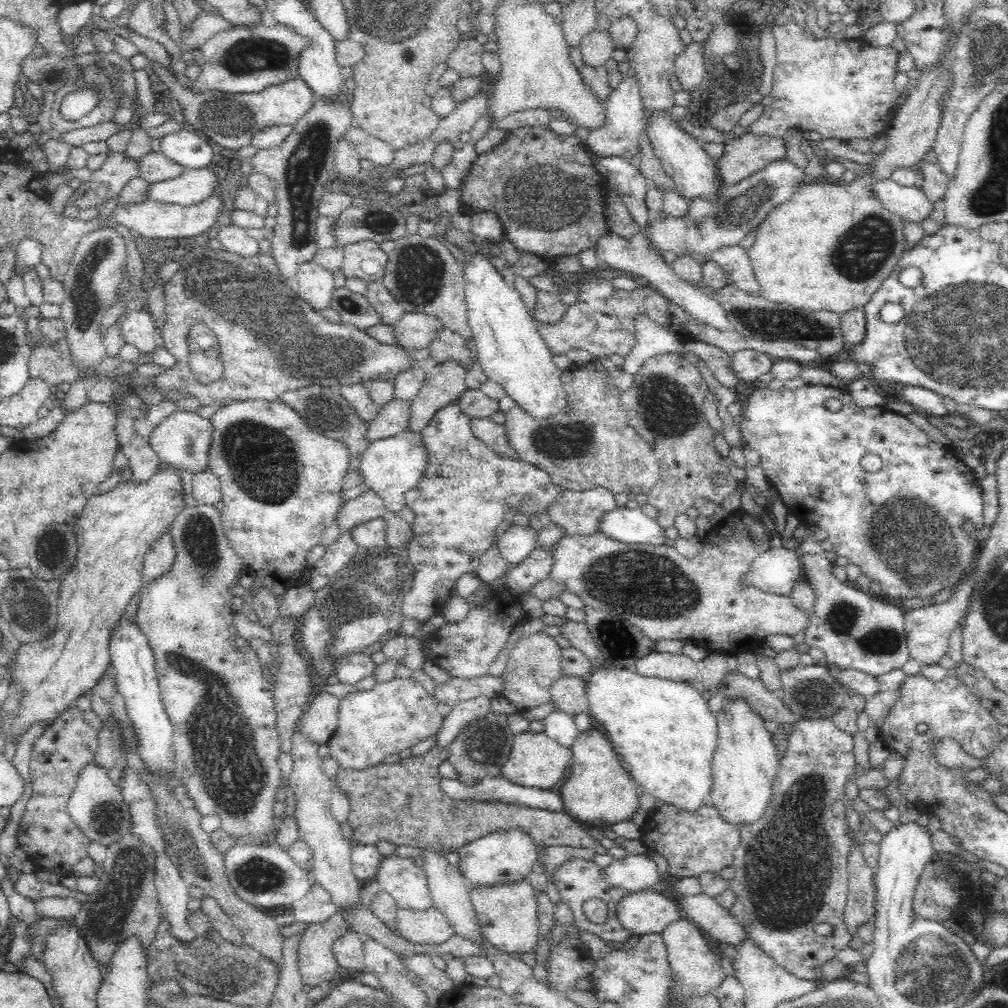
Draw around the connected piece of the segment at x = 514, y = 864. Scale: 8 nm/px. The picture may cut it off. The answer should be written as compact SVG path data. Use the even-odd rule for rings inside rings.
M520 828L488 833L456 849L459 856L458 870L469 888L524 881L536 864L538 847L532 836Z

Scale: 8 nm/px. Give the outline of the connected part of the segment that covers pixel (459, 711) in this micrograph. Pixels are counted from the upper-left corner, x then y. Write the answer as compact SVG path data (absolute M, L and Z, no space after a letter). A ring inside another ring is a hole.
M479 696L458 702L456 706L453 706L453 709L443 719L438 732L434 736L434 747L447 748L464 727L492 714L490 711L490 699L491 697Z

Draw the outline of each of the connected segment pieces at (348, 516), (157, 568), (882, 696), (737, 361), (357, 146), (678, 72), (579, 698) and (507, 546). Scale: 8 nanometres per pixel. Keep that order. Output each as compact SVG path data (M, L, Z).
M367 490L354 500L342 505L337 516L340 530L352 531L357 525L383 517L387 512L384 501L372 490Z
M166 532L156 541L156 546L148 552L148 556L144 560L143 582L150 582L150 580L162 576L172 567L174 558L174 544L171 535Z
M887 673L874 677L878 681L878 690L866 697L863 710L869 716L869 724L879 728L888 716L888 706L898 698L896 693L898 680L894 680L894 676L888 678Z
M744 349L729 355L728 365L738 382L751 383L770 371L774 358L757 350Z
M353 125L344 136L361 159L382 166L390 166L394 162L396 151L382 140L368 135L360 127Z
M692 43L676 58L675 77L684 91L692 92L707 77L703 44Z
M562 675L551 686L550 692L556 710L567 712L570 716L576 712L589 712L584 676Z
M511 525L499 536L497 547L502 559L508 564L519 564L536 547L537 532L530 528Z

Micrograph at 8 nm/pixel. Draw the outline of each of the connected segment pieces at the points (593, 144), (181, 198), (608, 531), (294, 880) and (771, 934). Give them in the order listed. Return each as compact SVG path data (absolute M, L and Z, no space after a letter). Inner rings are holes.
M636 77L623 78L619 86L612 91L604 104L604 124L590 131L585 146L600 156L622 156L636 160L641 158L640 134L643 132L644 103L640 99L639 82Z
M209 168L186 169L176 177L148 184L145 200L190 205L206 200L218 188L218 176Z
M617 507L606 516L602 516L600 521L600 533L613 540L624 542L625 544L650 544L652 546L664 546L667 541L665 530L660 527L657 520L650 519L640 508Z
M235 842L223 854L225 871L234 892L242 900L270 912L274 906L286 906L304 898L313 885L310 872L298 866L285 848L272 844L260 846L254 843Z
M800 716L794 720L764 814L760 820L739 827L741 841L734 851L732 864L735 875L729 880L729 888L735 894L730 911L743 924L748 936L793 976L818 983L823 976L822 966L834 959L839 950L850 946L854 937L848 930L844 914L849 888L847 856L851 840L842 804L844 784L854 778L852 736L836 728L830 717ZM819 922L831 924L832 934L823 936L816 933L814 925Z

